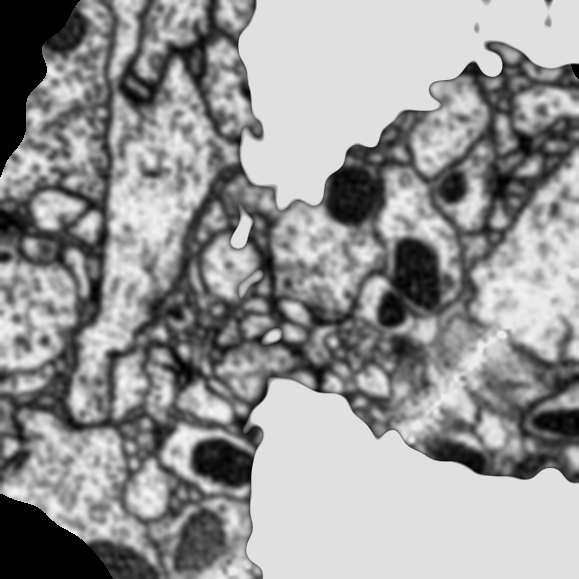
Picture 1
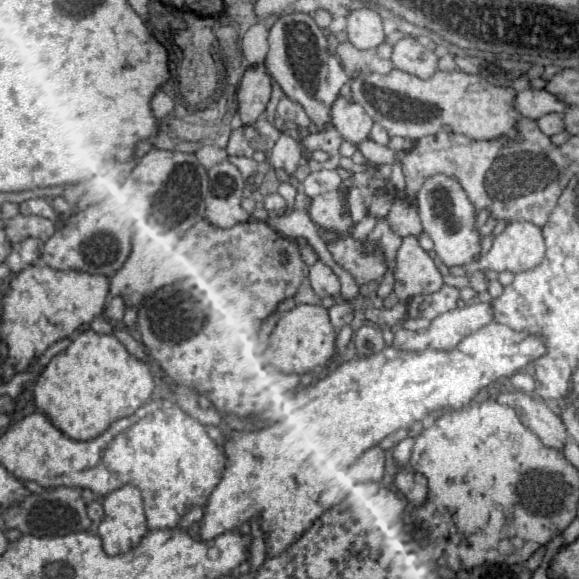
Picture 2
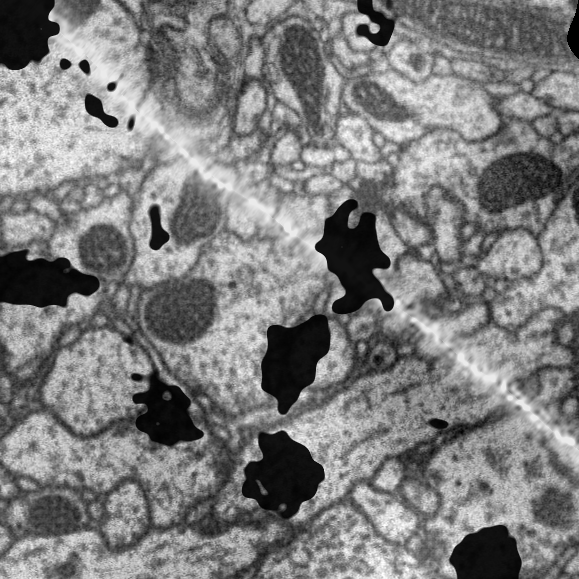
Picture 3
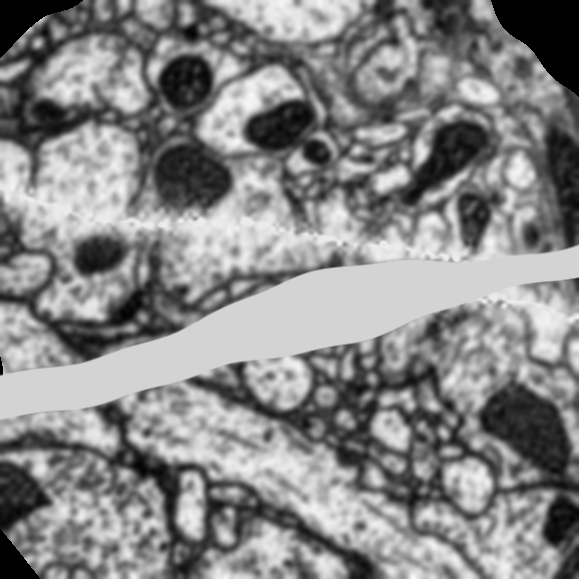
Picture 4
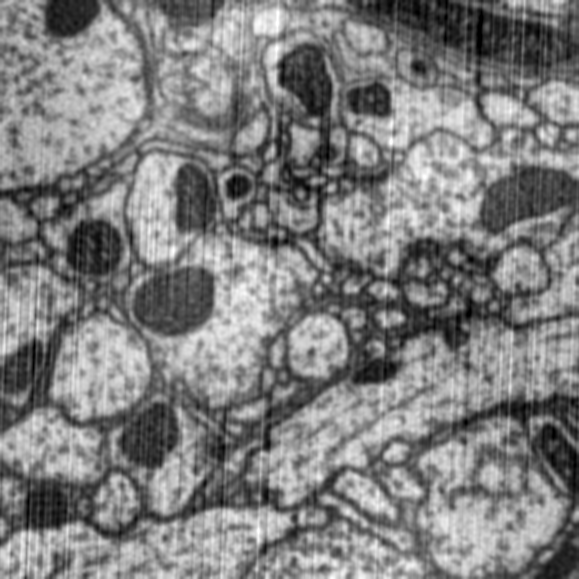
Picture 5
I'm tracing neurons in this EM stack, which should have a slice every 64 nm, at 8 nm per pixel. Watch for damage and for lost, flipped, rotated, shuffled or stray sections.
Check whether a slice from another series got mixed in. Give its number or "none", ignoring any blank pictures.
none

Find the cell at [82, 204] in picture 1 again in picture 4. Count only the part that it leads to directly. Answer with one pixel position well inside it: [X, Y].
[189, 516]

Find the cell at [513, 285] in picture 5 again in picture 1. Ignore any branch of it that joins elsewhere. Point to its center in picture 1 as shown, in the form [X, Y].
[145, 495]

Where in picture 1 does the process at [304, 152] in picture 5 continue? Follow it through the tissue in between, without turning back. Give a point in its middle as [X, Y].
[371, 380]

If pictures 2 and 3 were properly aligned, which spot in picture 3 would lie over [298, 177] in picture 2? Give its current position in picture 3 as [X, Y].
[295, 180]

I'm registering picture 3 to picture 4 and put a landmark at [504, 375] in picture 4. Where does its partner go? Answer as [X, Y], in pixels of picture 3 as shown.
[469, 174]

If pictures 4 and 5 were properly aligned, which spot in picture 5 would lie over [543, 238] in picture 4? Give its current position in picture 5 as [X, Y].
[433, 60]

